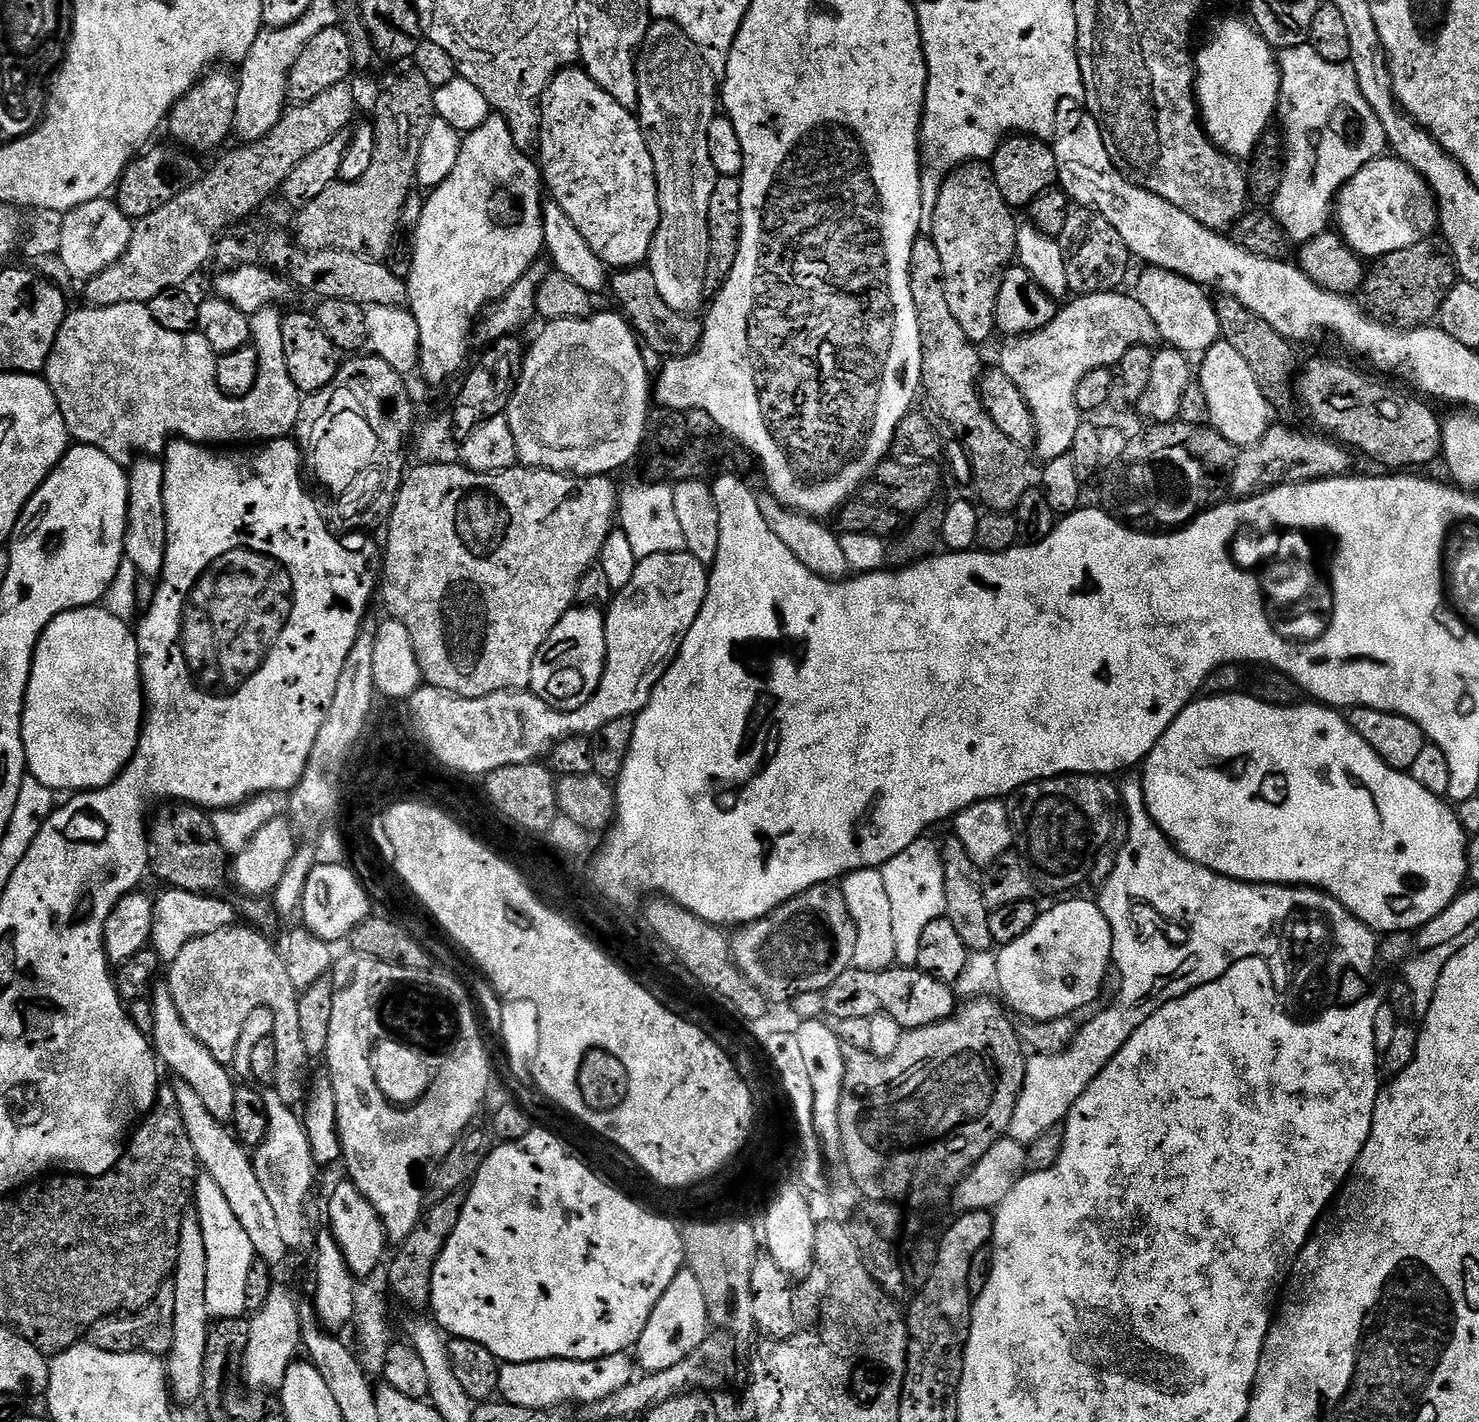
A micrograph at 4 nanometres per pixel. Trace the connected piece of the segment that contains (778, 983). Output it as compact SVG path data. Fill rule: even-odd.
M816 884L810 890L790 898L782 906L775 908L768 916L747 925L735 937L731 937L732 962L739 972L756 987L765 1001L785 1000L791 1002L796 995L823 993L825 988L838 978L847 968L852 967L854 946L856 945L856 925L848 916L848 907L839 887L832 884Z

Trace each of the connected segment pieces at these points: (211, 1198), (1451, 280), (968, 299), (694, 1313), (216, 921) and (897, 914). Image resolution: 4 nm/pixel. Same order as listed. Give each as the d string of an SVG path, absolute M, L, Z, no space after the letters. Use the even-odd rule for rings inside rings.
M207 1174L197 1175L194 1181L195 1215L200 1221L200 1233L206 1250L206 1306L213 1317L234 1320L246 1313L246 1278L250 1266L258 1258L250 1237L242 1230L238 1214L230 1210L226 1194L218 1187L218 1182Z
M1426 238L1406 250L1386 254L1365 275L1362 296L1368 299L1372 319L1390 328L1418 328L1437 319L1440 304L1458 282L1456 260L1447 243Z
M969 162L948 173L938 194L938 206L934 206L933 220L930 223L930 238L938 248L942 258L942 274L946 290L946 306L950 306L950 314L954 314L958 326L962 326L962 334L970 338L973 344L984 346L991 338L996 327L996 299L1002 286L1004 269L1013 263L1016 256L1016 229L1013 209L1002 198L998 186L992 177L991 167L984 162Z
M682 1270L676 1275L674 1282L666 1286L666 1294L658 1298L658 1306L654 1306L650 1314L650 1322L646 1322L646 1330L642 1330L642 1338L634 1349L635 1359L639 1367L640 1364L644 1367L641 1369L645 1373L666 1370L682 1362L682 1358L686 1358L690 1350L703 1344L709 1332L708 1307L706 1298L702 1298L702 1285L699 1284L698 1278L694 1278L692 1272Z
M172 886L154 900L152 910L152 939L151 951L160 955L161 961L171 962L178 958L182 946L202 934L214 934L214 930L233 927L238 920L238 912L231 908L224 900L219 900L216 894L201 894L187 892L181 888ZM237 916L237 920L236 920Z
M927 839L915 840L898 858L890 858L880 869L882 882L886 884L886 898L890 898L890 918L894 920L894 946L896 964L912 966L916 962L916 945L926 926L944 916L946 886L944 862L939 847L927 844Z

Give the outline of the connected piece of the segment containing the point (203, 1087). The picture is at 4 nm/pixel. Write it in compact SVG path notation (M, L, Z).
M157 983L150 999L154 1010L154 1030L150 1043L159 1063L165 1069L168 1067L177 1076L175 1079L179 1083L190 1086L190 1090L198 1098L198 1102L202 1102L202 1106L212 1115L213 1120L217 1122L231 1121L234 1114L234 1094L237 1090L237 1085L232 1084L233 1073L225 1065L218 1063L210 1054L210 1050L206 1050L206 1046L202 1046L202 1042L198 1042L198 1038L194 1038L194 1034L190 1034L190 1030L186 1030L186 1026L178 1014L178 1006L174 1006L174 998L170 994L167 983Z

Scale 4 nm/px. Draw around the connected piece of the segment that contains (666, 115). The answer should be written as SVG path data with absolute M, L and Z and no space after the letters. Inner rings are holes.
M656 20L649 27L644 45L641 46L636 57L636 81L638 82L638 119L640 128L644 132L644 137L648 143L650 154L654 158L654 170L656 171L656 185L658 186L658 202L660 203L660 221L658 222L658 230L654 234L654 242L650 246L650 254L646 261L646 267L654 274L654 283L658 286L658 294L662 298L662 302L666 302L666 306L670 306L670 310L682 312L685 314L695 313L695 308L703 302L706 297L706 289L704 279L706 278L706 266L710 259L708 247L710 246L710 230L708 229L708 207L713 204L712 195L714 194L714 186L718 179L714 166L710 162L710 142L706 142L706 134L710 134L710 122L718 115L718 80L712 75L710 66L706 62L706 58L702 58L700 48L677 24L671 24L668 20Z

